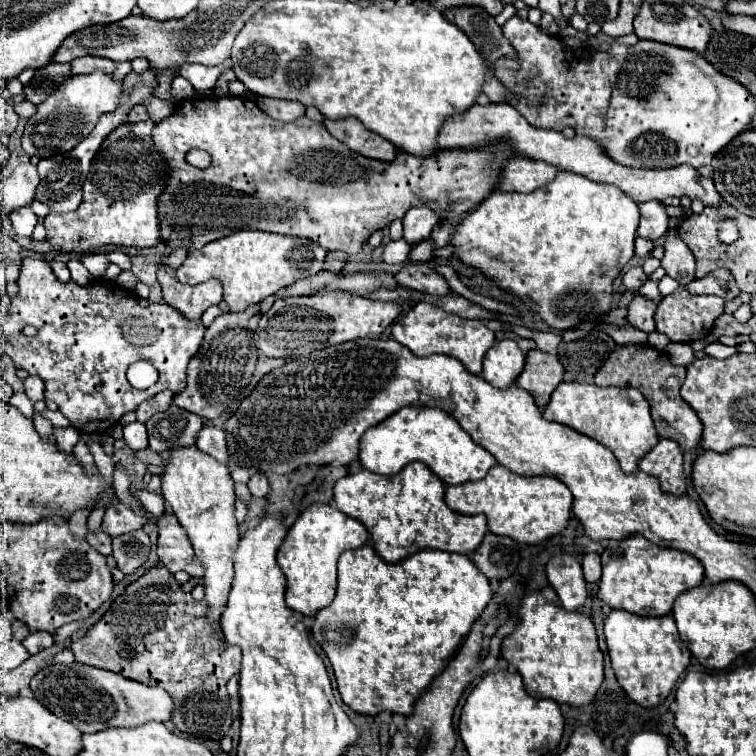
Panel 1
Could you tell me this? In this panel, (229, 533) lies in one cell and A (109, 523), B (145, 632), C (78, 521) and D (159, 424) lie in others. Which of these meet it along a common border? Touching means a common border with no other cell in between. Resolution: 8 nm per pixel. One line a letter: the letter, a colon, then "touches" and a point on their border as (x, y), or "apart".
A: apart
B: touches (207, 611)
C: apart
D: touches (182, 445)

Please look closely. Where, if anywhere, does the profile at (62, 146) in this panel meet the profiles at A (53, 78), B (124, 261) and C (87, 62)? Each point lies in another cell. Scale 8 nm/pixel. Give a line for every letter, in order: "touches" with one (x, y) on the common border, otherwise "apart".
A: touches (55, 89)
B: apart
C: touches (92, 71)

